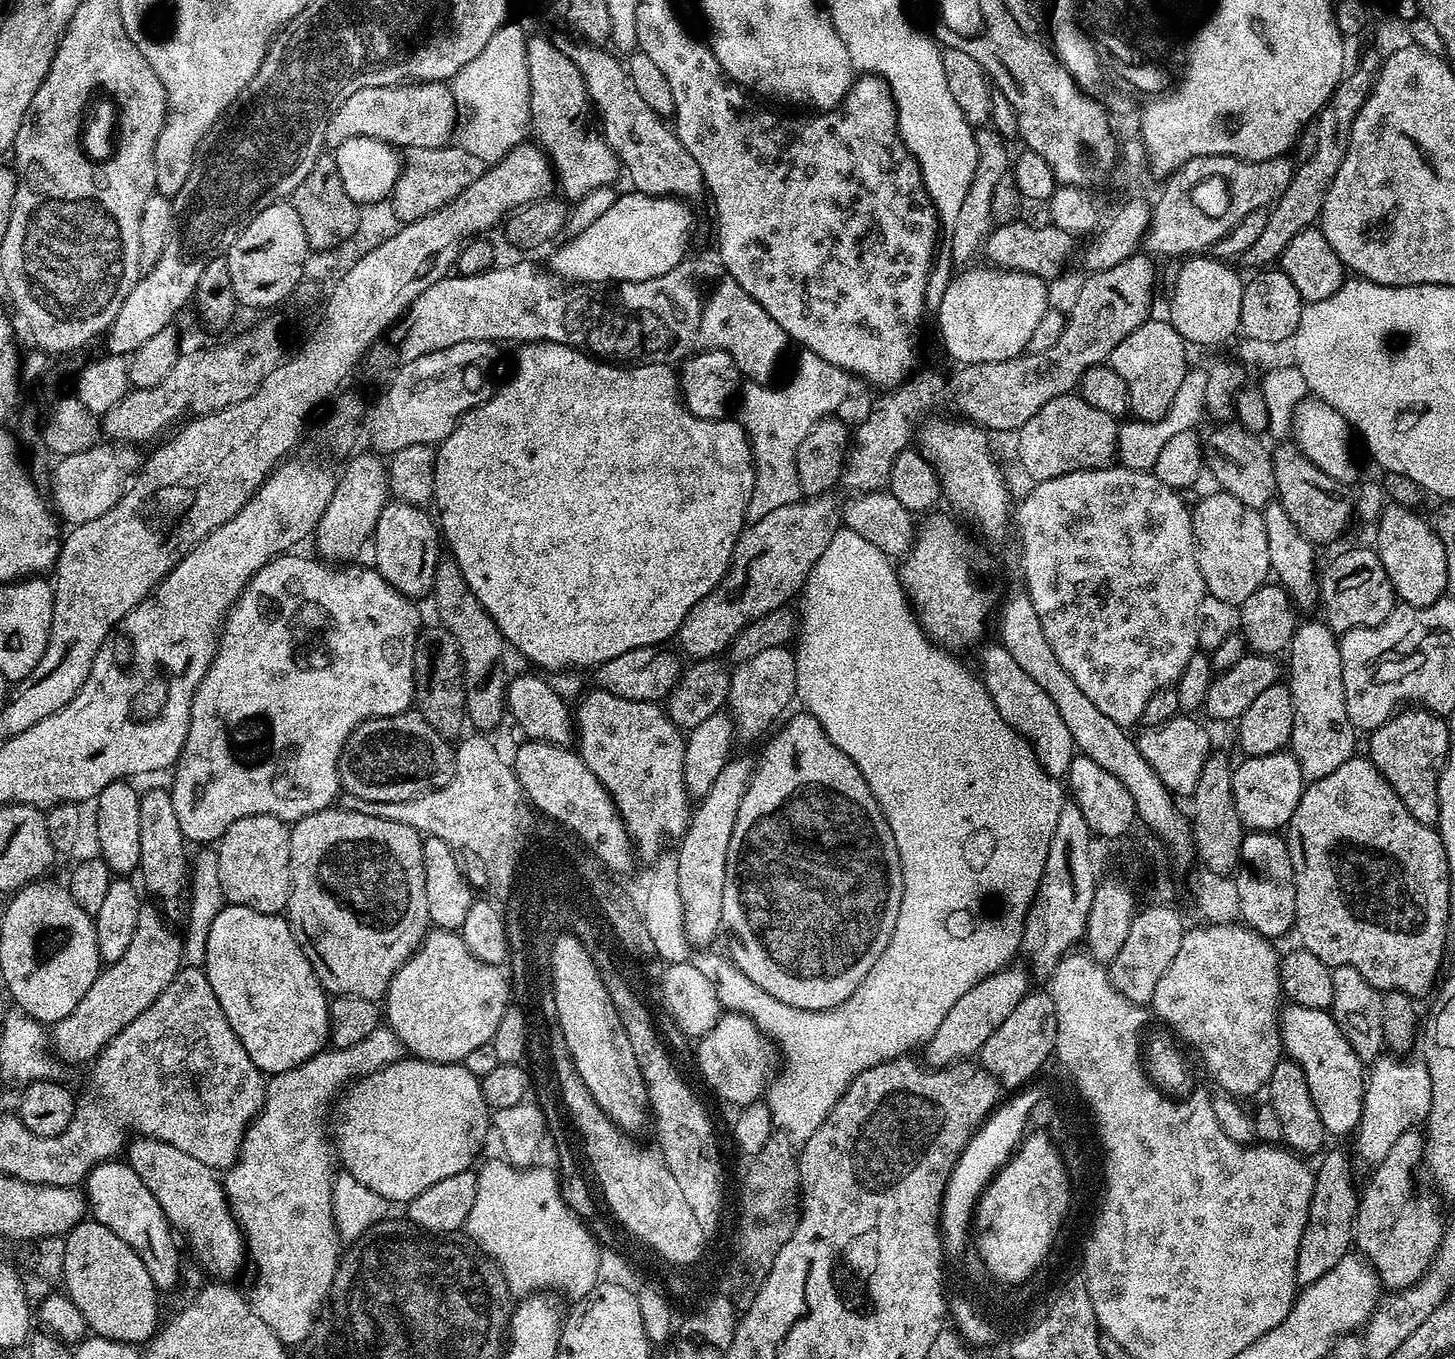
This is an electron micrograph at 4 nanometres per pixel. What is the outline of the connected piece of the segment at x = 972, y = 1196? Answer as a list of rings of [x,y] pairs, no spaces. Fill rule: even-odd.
[[[1033,1086],[1025,1087],[1016,1093],[1008,1102],[1003,1101],[976,1129],[970,1142],[965,1146],[954,1170],[947,1182],[941,1204],[941,1231],[945,1255],[953,1260],[963,1259],[970,1244],[970,1233],[975,1217],[976,1203],[988,1187],[992,1177],[1003,1167],[1005,1161],[1019,1147],[1025,1135],[1029,1114],[1038,1100],[1044,1097],[1043,1091]]]

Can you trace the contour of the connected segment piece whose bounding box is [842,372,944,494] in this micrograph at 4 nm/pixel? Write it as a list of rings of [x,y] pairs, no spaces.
[[[924,372],[913,375],[898,385],[885,391],[884,396],[868,412],[868,417],[854,428],[847,454],[847,464],[844,465],[843,487],[849,488],[849,493],[879,492],[887,489],[890,472],[894,470],[894,460],[903,448],[909,447],[914,440],[914,424],[912,420],[921,419],[923,408],[932,408],[944,396],[944,380],[936,372]]]

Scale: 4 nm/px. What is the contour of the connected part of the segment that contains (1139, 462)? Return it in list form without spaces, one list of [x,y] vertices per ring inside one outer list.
[[[1207,344],[1185,345],[1186,360],[1189,364],[1187,374],[1178,386],[1174,394],[1170,410],[1160,420],[1155,421],[1131,421],[1132,424],[1124,425],[1119,429],[1117,441],[1117,453],[1119,463],[1126,468],[1142,471],[1151,471],[1164,444],[1175,437],[1176,434],[1184,431],[1193,431],[1199,424],[1201,418],[1205,417],[1207,408],[1205,406],[1206,389],[1208,379],[1211,377],[1211,369],[1215,367],[1217,357],[1211,352]]]

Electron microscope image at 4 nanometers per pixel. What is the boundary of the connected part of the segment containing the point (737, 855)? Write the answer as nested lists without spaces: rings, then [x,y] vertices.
[[[807,714],[791,716],[789,715],[767,737],[768,745],[765,746],[760,761],[758,759],[755,761],[752,780],[748,783],[748,789],[742,798],[742,806],[738,806],[738,818],[734,822],[730,850],[726,858],[728,877],[726,890],[722,890],[722,918],[724,919],[723,927],[727,931],[729,928],[733,938],[736,939],[737,948],[730,952],[731,959],[736,967],[744,971],[746,978],[750,978],[754,986],[762,986],[766,994],[774,994],[778,1002],[786,1002],[786,1006],[798,1006],[802,1010],[813,1012],[833,1008],[846,1002],[846,998],[854,994],[862,978],[870,974],[870,966],[878,962],[882,950],[886,950],[894,934],[894,926],[898,922],[898,910],[902,906],[904,879],[894,834],[870,786],[866,786],[866,778],[862,778],[862,770],[858,770],[858,766],[854,766],[854,762],[850,762],[850,758],[846,758],[846,754],[842,754],[842,750],[834,746],[834,742],[830,742],[830,738],[813,716]]]

